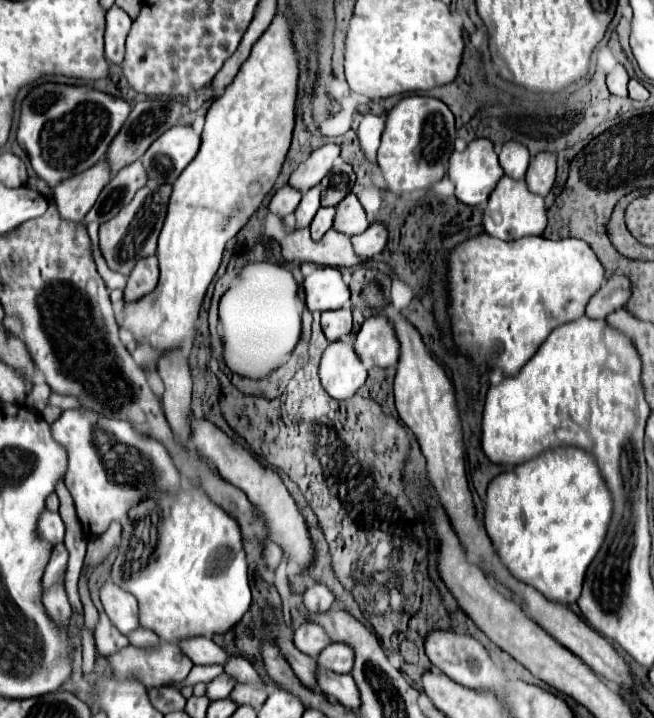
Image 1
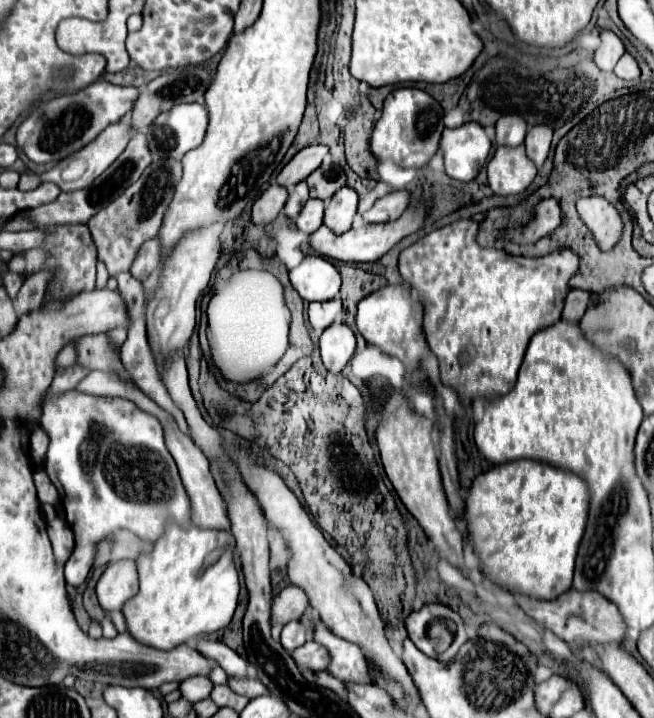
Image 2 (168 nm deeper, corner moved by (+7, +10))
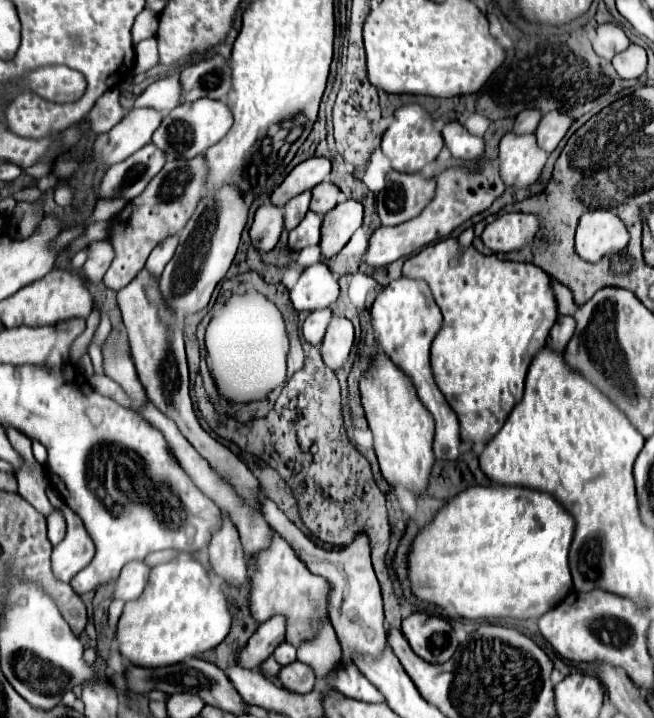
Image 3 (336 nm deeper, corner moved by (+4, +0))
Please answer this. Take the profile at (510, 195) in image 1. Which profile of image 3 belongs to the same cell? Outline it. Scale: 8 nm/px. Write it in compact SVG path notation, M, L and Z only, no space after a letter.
M508 132L500 140L500 178L506 186L528 188L540 178L546 158L546 152L542 152L534 140L534 134L514 136Z

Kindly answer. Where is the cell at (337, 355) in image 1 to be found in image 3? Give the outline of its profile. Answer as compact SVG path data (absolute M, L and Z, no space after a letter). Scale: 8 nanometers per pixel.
M334 318L320 344L324 364L334 372L340 370L346 364L352 346L354 346L352 322L346 318Z

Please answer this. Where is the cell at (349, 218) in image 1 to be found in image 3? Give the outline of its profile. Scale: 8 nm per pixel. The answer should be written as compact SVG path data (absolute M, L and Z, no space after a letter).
M344 200L338 208L332 208L322 222L320 248L326 258L338 254L362 224L362 204L356 200Z

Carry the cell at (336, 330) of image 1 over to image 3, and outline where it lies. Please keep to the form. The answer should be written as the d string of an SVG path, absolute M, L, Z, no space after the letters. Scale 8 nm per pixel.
M330 308L310 312L310 316L308 316L308 318L304 320L304 324L302 324L302 334L304 334L304 338L306 338L310 344L318 346L318 344L322 342L324 334L326 334L326 328L328 328L330 320L332 320L332 310L330 310Z

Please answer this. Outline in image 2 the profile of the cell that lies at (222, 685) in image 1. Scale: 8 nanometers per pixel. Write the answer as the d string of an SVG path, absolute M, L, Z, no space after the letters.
M195 676L195 678L187 678L179 684L179 692L181 698L187 698L187 702L199 702L203 698L209 698L213 688L213 682L207 676Z

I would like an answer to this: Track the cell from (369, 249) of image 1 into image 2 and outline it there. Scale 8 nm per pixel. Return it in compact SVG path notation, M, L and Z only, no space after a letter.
M393 190L389 194L385 194L383 198L379 198L365 214L365 222L389 222L395 220L403 214L403 210L409 206L409 192L407 190Z

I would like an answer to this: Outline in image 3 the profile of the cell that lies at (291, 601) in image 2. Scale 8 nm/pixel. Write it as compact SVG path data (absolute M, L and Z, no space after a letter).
M272 616L270 620L260 624L260 628L248 640L246 648L240 652L238 664L250 670L256 670L258 664L264 662L284 640L286 640L286 618Z

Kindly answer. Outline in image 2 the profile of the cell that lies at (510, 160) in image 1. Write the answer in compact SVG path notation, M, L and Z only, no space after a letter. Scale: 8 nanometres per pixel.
M507 114L497 120L497 146L519 146L525 140L527 124L519 114Z

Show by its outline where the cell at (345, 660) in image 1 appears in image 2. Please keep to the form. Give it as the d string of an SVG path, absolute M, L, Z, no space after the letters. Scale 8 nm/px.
M305 642L303 646L295 648L291 652L291 658L295 658L295 664L299 668L307 668L307 670L313 670L313 672L319 672L319 670L325 670L327 664L329 664L329 654L327 650L317 644L317 642Z

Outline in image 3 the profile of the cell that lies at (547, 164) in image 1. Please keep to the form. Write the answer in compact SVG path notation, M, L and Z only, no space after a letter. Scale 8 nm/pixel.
M548 112L538 128L536 128L536 140L538 140L538 146L544 150L544 152L554 152L554 148L558 146L558 142L564 138L566 130L570 128L572 120L570 116L562 114L562 112Z

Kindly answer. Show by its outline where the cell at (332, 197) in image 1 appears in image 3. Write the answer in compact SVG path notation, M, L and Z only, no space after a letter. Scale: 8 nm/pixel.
M324 180L322 184L318 184L312 190L312 202L310 202L310 210L318 212L320 216L324 216L328 210L332 210L342 198L342 192L336 184L332 184L330 180Z

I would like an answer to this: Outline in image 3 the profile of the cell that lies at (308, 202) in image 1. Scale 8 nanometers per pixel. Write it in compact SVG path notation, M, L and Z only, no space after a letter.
M302 192L294 196L286 206L284 206L284 226L286 230L292 230L294 226L300 224L300 220L306 216L310 204L310 192Z

